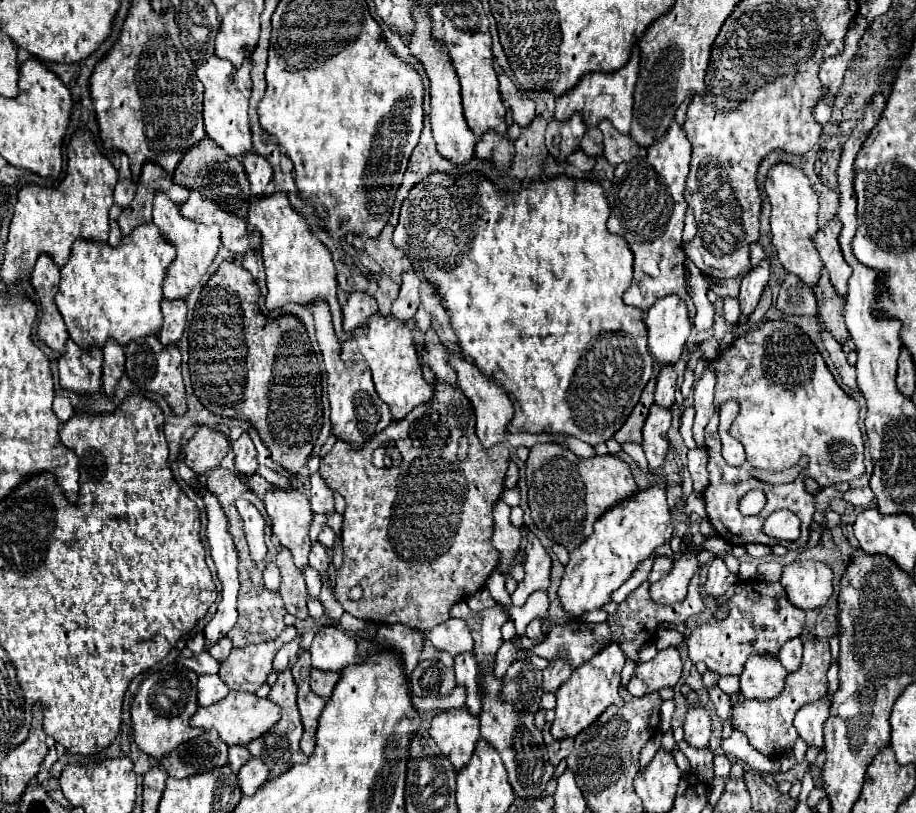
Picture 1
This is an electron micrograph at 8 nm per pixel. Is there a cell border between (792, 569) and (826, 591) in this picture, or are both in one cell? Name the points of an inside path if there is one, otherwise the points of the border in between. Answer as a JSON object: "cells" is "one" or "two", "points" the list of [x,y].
{"cells":"one","points":[[808,577],[817,588]]}

